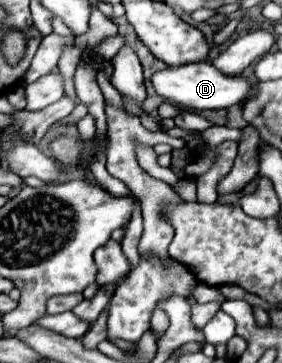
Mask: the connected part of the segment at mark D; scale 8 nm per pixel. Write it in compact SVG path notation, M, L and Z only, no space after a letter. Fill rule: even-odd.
M190 62L190 64L168 66L164 70L158 70L152 76L152 86L164 102L170 102L170 104L176 104L182 108L194 108L194 110L230 108L234 104L244 102L252 92L252 84L246 78L224 76L210 62Z

